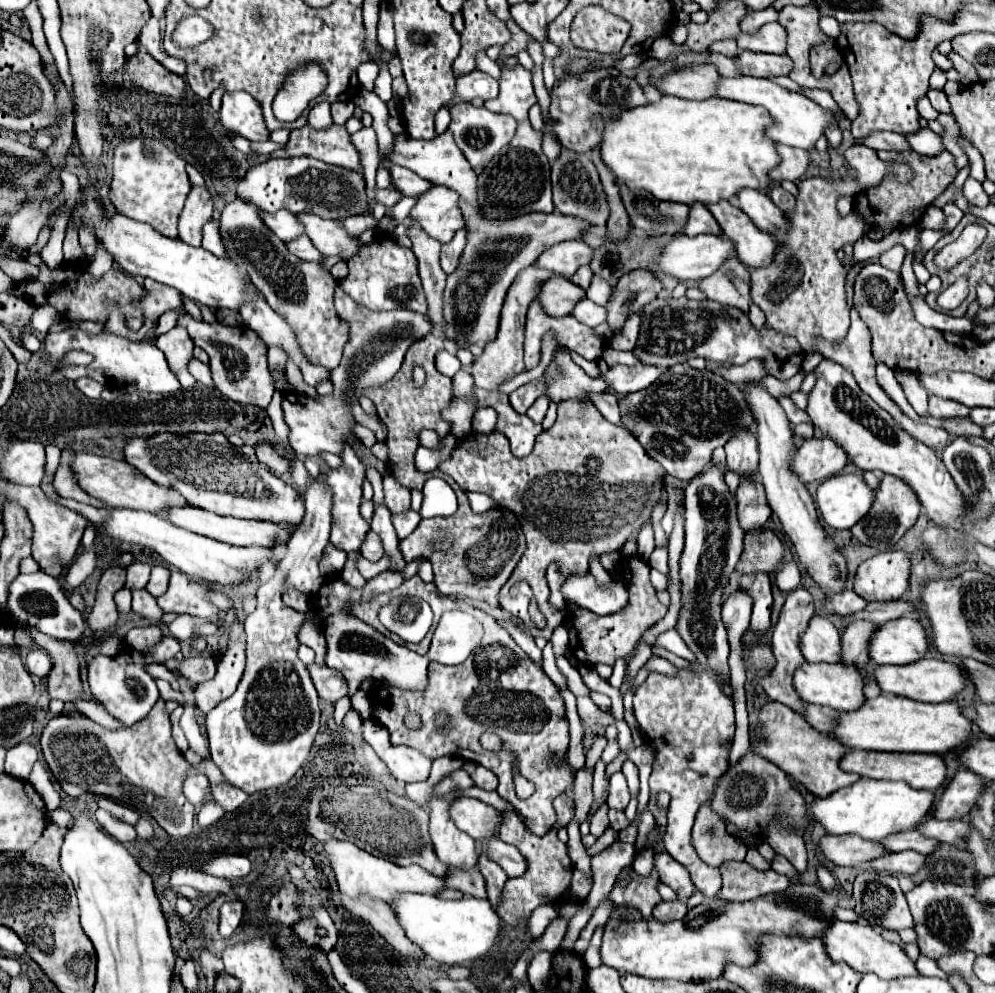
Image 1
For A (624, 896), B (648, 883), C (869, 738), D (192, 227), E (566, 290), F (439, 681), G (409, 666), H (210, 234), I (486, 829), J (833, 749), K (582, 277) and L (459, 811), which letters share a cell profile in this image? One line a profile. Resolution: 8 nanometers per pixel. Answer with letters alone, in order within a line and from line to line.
A B
C
D
E
F
G
H
I L
J
K

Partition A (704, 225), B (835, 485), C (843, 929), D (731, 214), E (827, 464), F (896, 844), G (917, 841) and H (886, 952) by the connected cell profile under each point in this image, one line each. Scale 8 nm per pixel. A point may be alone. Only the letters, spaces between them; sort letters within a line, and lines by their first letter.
A
B
C H
D
E
F G

